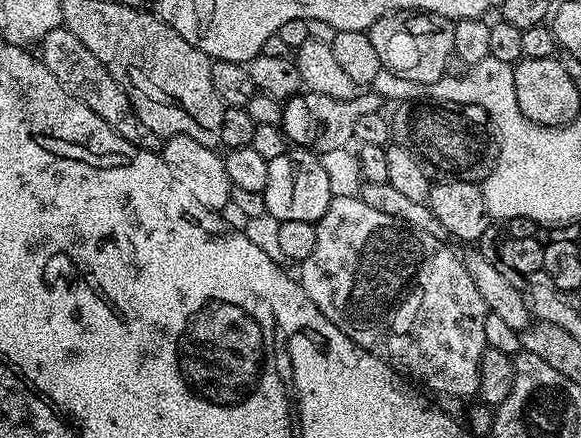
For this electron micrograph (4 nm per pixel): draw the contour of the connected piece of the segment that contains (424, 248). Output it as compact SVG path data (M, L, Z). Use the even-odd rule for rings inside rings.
M355 195L334 197L330 201L326 213L316 223L314 253L310 253L310 257L306 257L306 261L299 264L298 282L302 285L306 297L310 297L310 301L314 301L314 305L318 305L318 309L322 309L325 317L334 325L338 325L338 329L342 329L342 333L346 333L346 337L350 337L362 349L374 353L374 357L378 357L382 362L389 363L413 384L419 385L421 388L429 387L429 389L424 389L432 393L454 393L461 397L475 396L480 389L480 358L490 346L490 340L488 340L490 312L486 301L482 301L482 296L479 295L473 279L470 278L464 259L461 256L456 256L447 247L448 245L443 239L430 237L430 233L422 233L418 229L409 227L401 219L395 219L386 213L381 213L379 209L373 209L370 205L366 205L364 199Z

